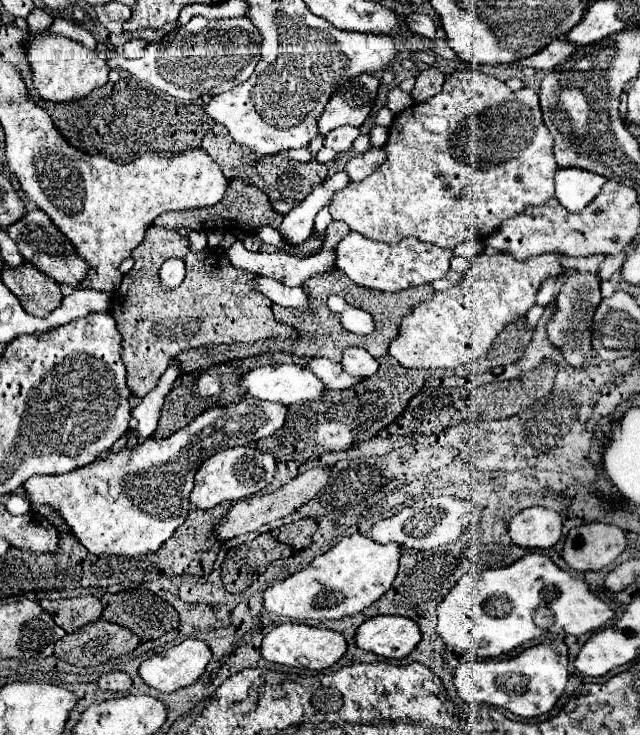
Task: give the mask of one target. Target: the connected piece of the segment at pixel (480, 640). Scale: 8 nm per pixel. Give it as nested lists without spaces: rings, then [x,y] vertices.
[[[528,552],[526,556],[516,560],[512,566],[490,568],[478,576],[470,572],[464,574],[456,582],[456,586],[448,592],[448,596],[438,604],[436,616],[438,616],[436,630],[448,646],[454,646],[464,652],[472,652],[476,656],[496,658],[540,636],[560,636],[560,634],[582,636],[590,630],[594,632],[602,628],[608,620],[612,620],[614,612],[606,602],[602,602],[598,596],[590,592],[588,584],[582,578],[576,578],[568,574],[566,570],[558,568],[554,560],[546,554]]]

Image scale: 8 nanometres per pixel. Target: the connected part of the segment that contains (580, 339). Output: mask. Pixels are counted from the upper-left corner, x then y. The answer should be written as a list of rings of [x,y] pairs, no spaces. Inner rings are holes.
[[[564,270],[562,272],[562,288],[556,296],[556,314],[554,320],[548,324],[550,342],[564,354],[566,362],[574,368],[580,368],[586,360],[594,356],[590,346],[592,334],[592,316],[600,304],[600,276],[596,272],[578,272],[578,270]]]

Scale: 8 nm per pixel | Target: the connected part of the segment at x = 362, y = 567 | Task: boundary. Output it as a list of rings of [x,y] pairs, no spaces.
[[[352,534],[314,558],[304,570],[272,584],[264,592],[264,608],[266,612],[296,620],[340,620],[358,614],[390,590],[398,572],[398,560],[400,544],[376,544],[364,534]]]

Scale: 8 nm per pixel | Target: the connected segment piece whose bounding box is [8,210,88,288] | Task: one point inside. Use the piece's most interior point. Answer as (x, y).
(40, 241)

